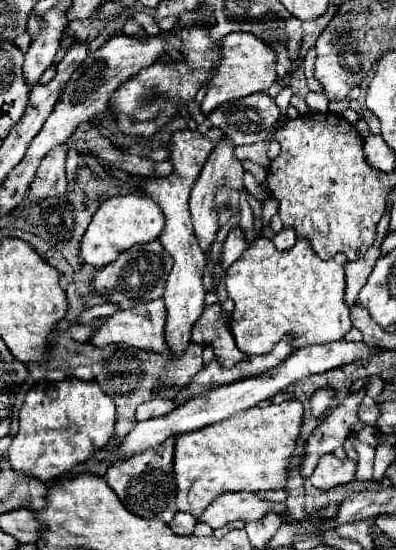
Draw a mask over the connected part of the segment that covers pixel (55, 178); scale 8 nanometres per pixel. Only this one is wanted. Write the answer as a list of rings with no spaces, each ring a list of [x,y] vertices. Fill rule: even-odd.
[[[66,145],[52,149],[52,153],[48,153],[42,159],[34,181],[30,183],[28,197],[26,197],[32,205],[42,199],[48,199],[48,197],[60,199],[60,197],[68,195],[64,163],[66,163]]]

